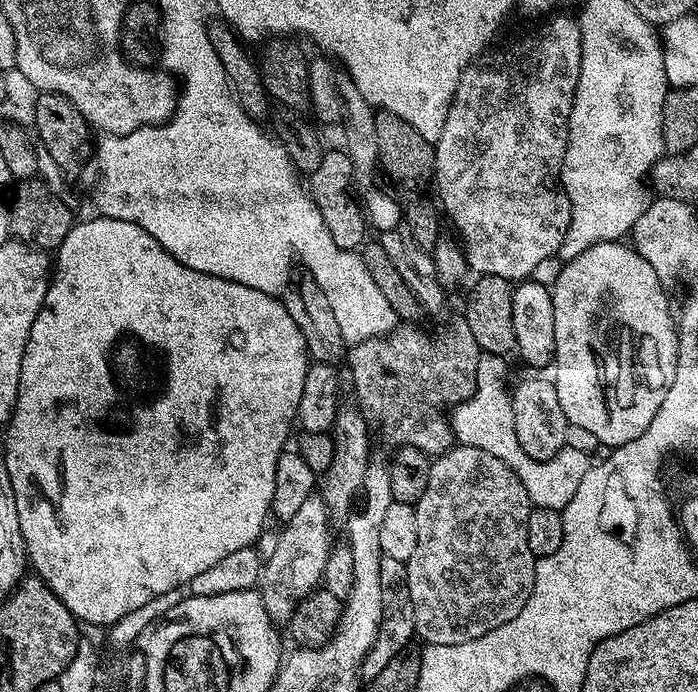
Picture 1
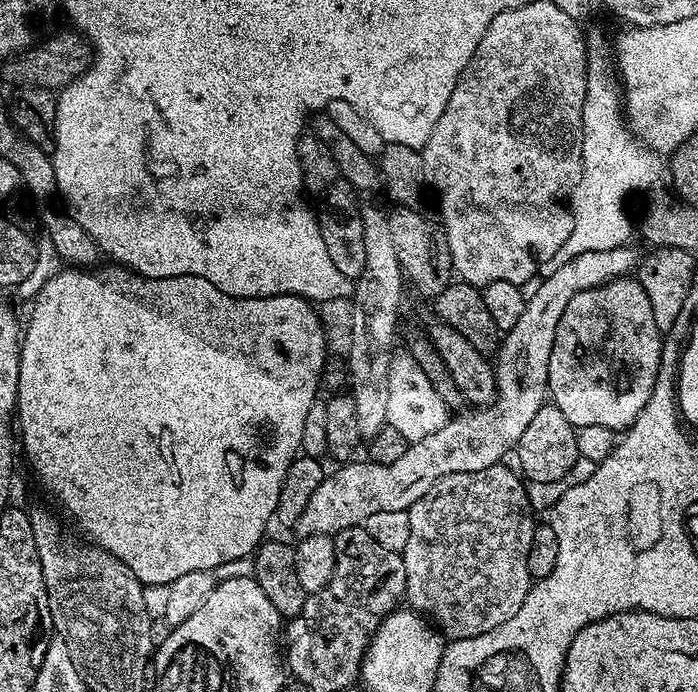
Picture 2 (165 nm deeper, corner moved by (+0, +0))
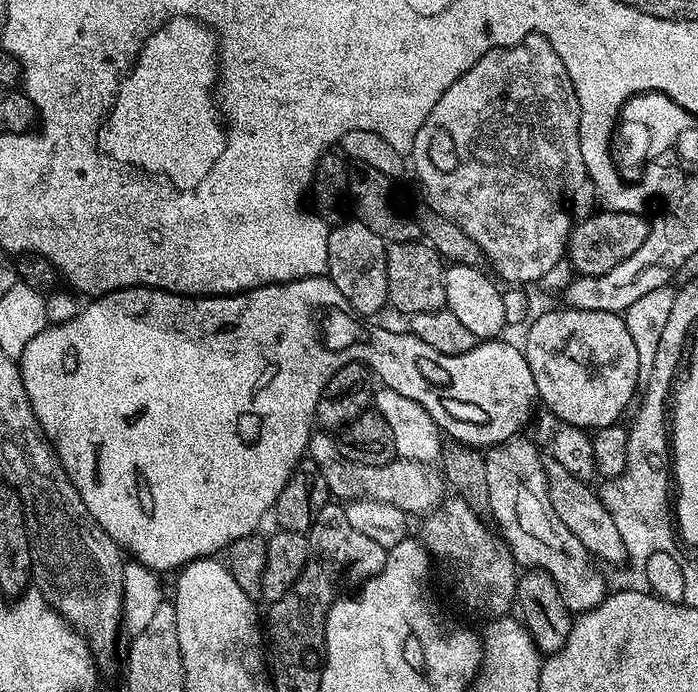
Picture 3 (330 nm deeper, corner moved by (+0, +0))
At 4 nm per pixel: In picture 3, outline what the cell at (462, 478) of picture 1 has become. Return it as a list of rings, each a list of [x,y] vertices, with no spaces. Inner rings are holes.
[[[445,499],[423,521],[422,543],[433,561],[441,560],[448,567],[452,588],[470,611],[487,618],[504,618],[511,613],[508,611],[513,611],[516,603],[518,565],[500,532],[488,533],[480,520],[483,519],[464,500]]]

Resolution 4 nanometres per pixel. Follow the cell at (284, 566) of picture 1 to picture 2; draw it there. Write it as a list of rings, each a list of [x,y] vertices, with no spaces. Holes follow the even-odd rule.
[[[625,244],[610,250],[584,252],[553,275],[541,279],[536,290],[529,293],[516,324],[501,337],[494,356],[495,401],[487,407],[461,411],[449,418],[442,430],[434,430],[434,434],[426,434],[426,438],[411,441],[398,462],[344,462],[337,467],[340,468],[337,472],[329,471],[294,525],[297,537],[335,537],[337,532],[363,525],[364,520],[378,510],[407,512],[422,494],[426,494],[426,490],[430,490],[430,486],[434,486],[434,482],[446,478],[446,474],[486,470],[486,466],[501,463],[506,458],[504,456],[515,449],[523,431],[547,401],[550,351],[553,350],[558,322],[570,299],[582,290],[627,277],[637,269],[639,262],[640,256],[638,258]]]

